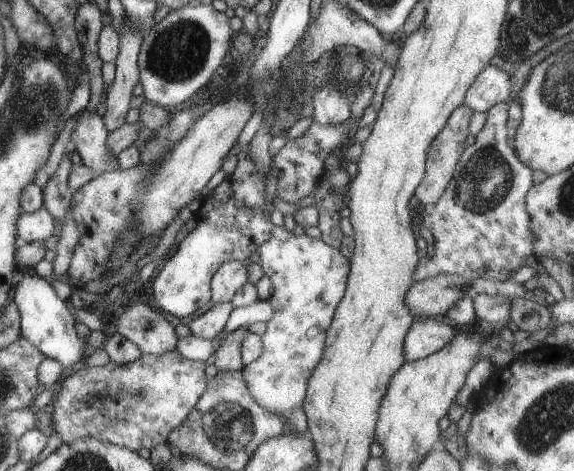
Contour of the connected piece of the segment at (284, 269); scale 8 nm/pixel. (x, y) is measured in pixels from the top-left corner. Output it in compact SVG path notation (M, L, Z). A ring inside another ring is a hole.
M305 234L292 237L286 241L268 238L256 249L254 256L249 260L258 263L272 285L272 293L267 302L272 309L272 317L266 322L266 329L261 335L262 353L252 363L241 367L241 377L248 387L250 397L258 407L269 413L291 414L294 410L301 410L308 377L312 375L316 363L322 357L324 339L328 325L332 321L335 307L344 295L345 283L349 273L349 260L340 254L337 249L328 247L320 238L307 237Z

